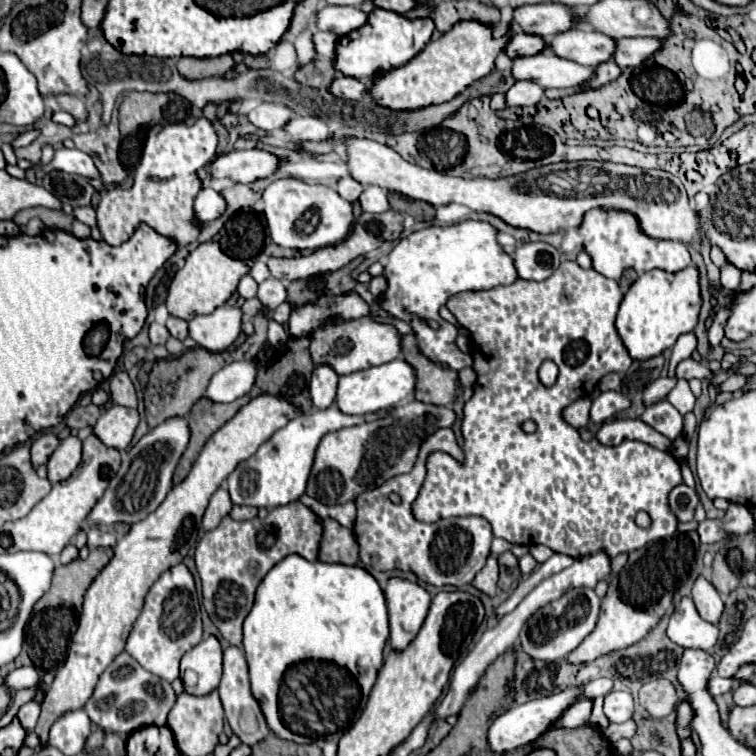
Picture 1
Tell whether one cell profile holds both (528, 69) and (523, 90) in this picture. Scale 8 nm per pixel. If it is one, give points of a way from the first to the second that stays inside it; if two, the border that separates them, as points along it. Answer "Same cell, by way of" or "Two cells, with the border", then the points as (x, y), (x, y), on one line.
Two cells, with the border (516, 81), (530, 80), (531, 82), (539, 84), (539, 86), (541, 86), (541, 88), (544, 89)

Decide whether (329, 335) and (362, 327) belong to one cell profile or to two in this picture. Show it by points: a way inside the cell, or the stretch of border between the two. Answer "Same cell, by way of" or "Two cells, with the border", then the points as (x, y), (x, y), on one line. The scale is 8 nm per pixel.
Same cell, by way of (346, 331)

